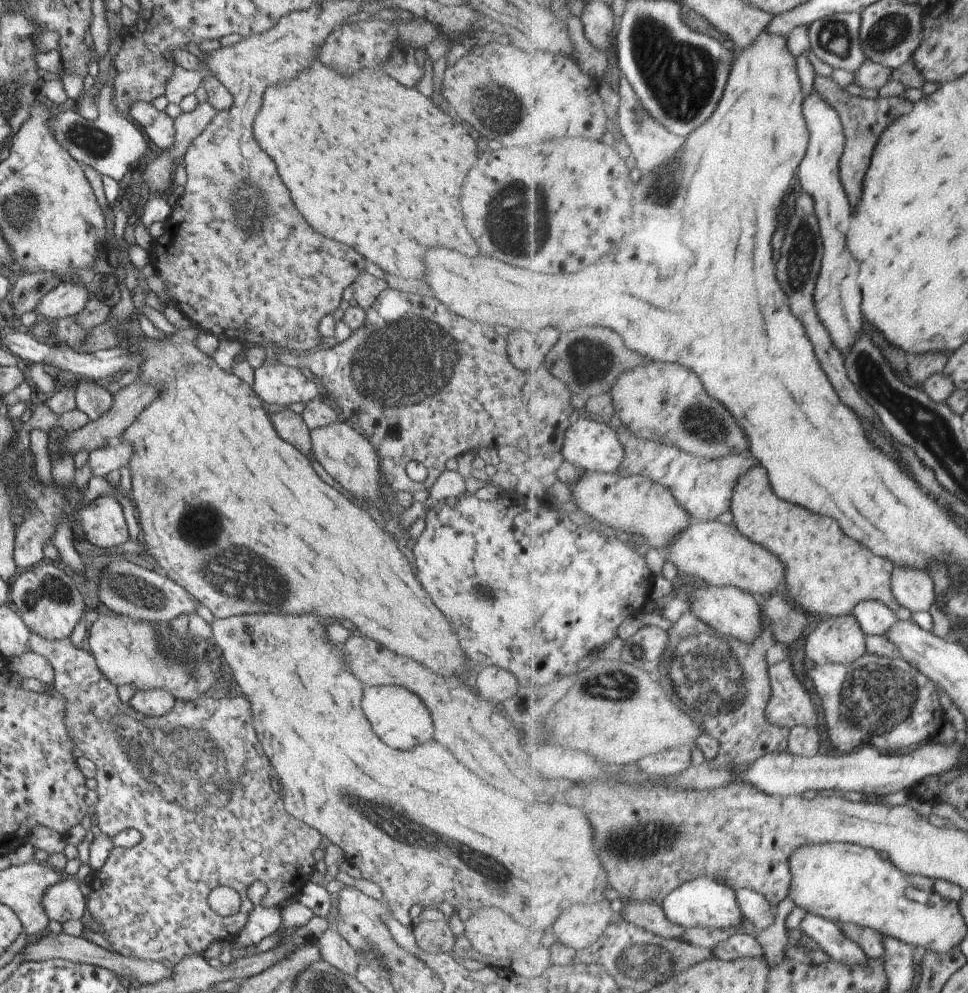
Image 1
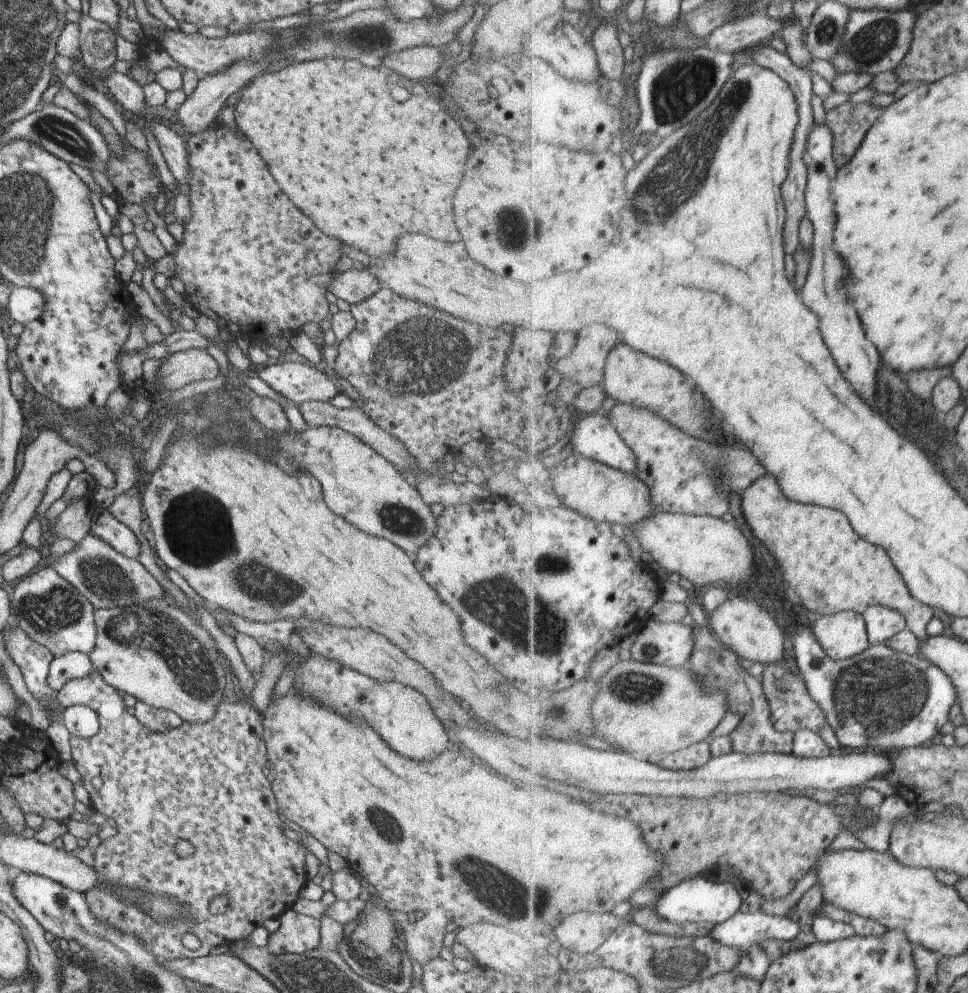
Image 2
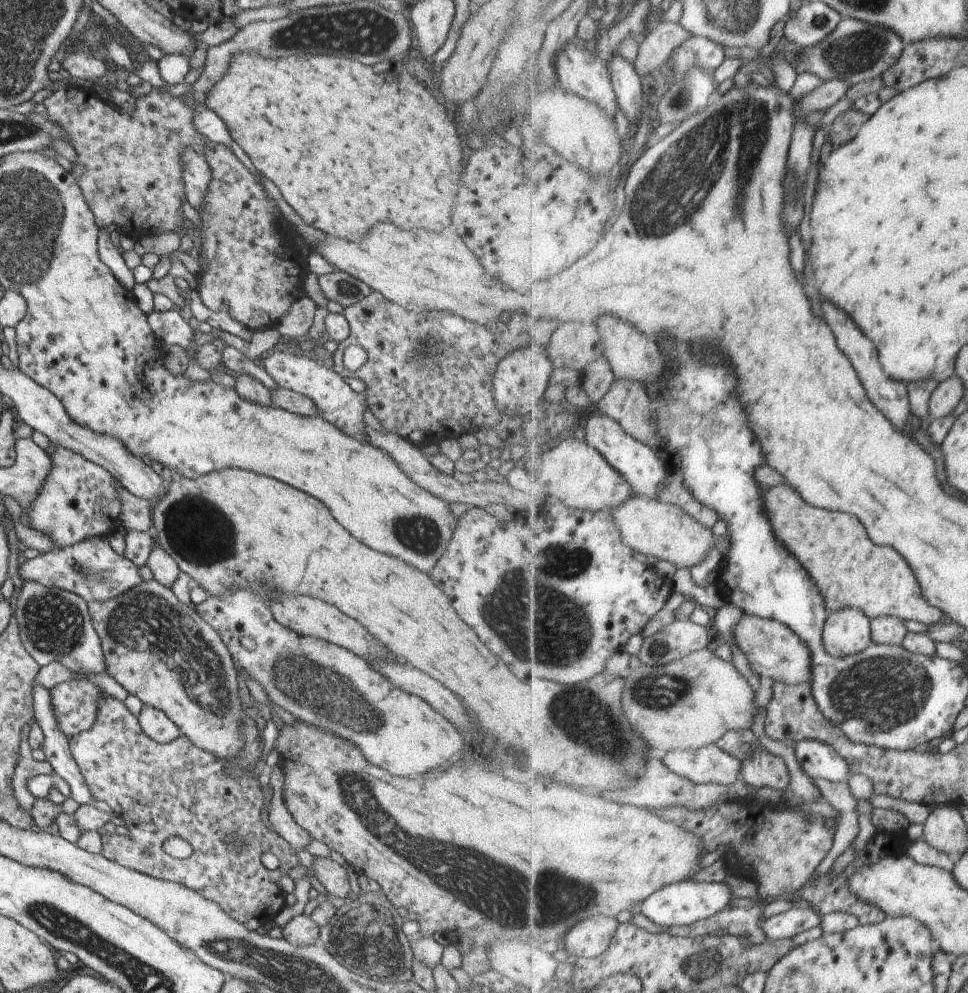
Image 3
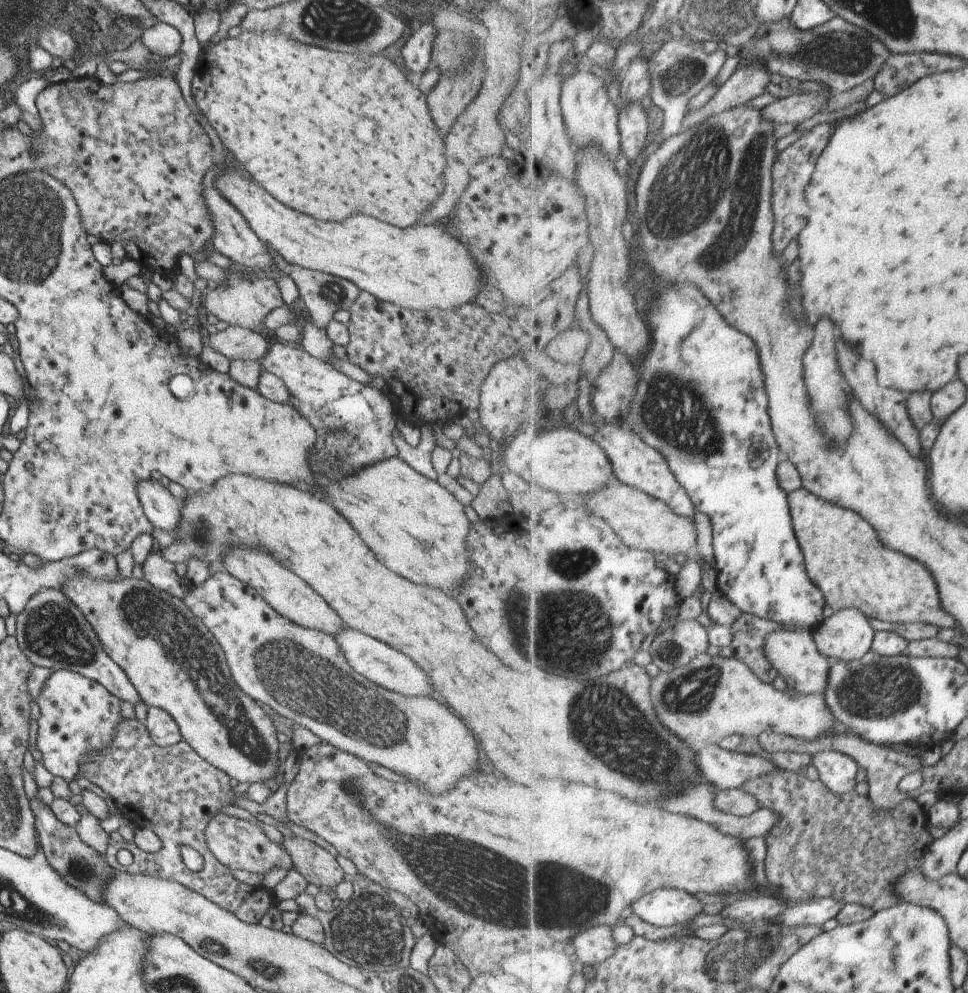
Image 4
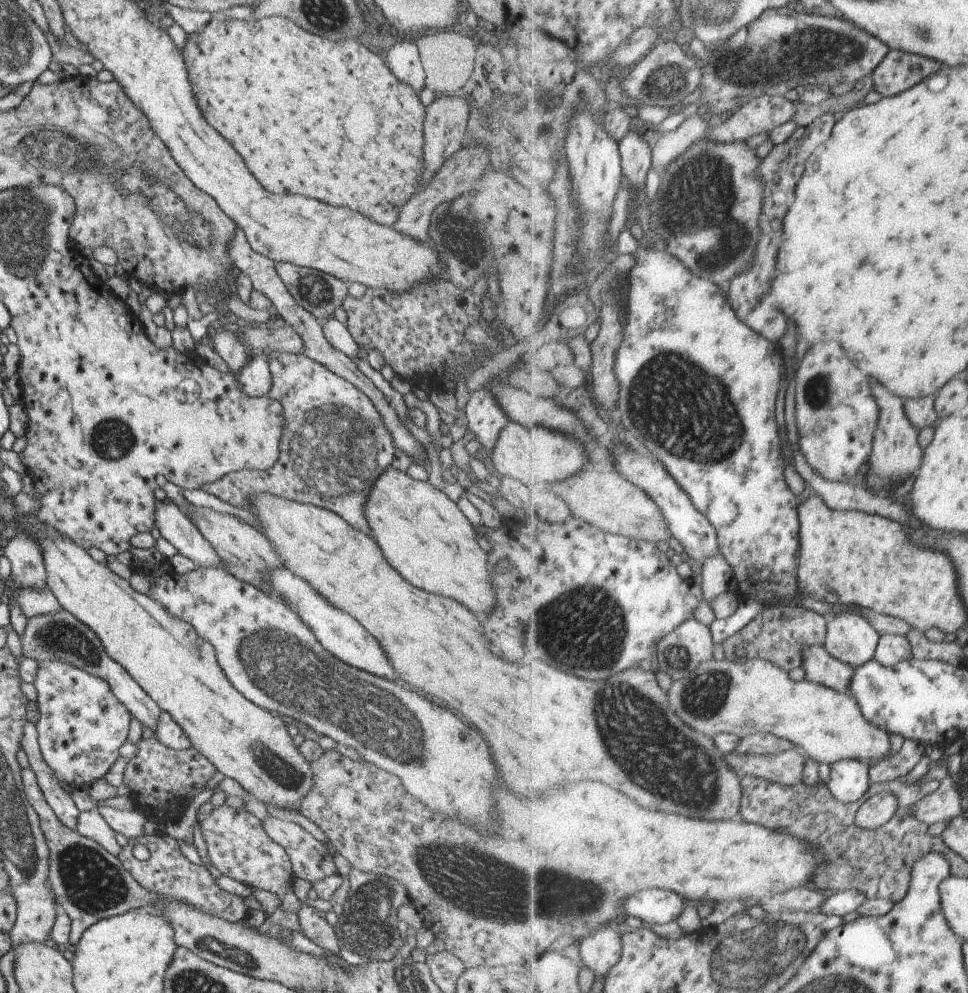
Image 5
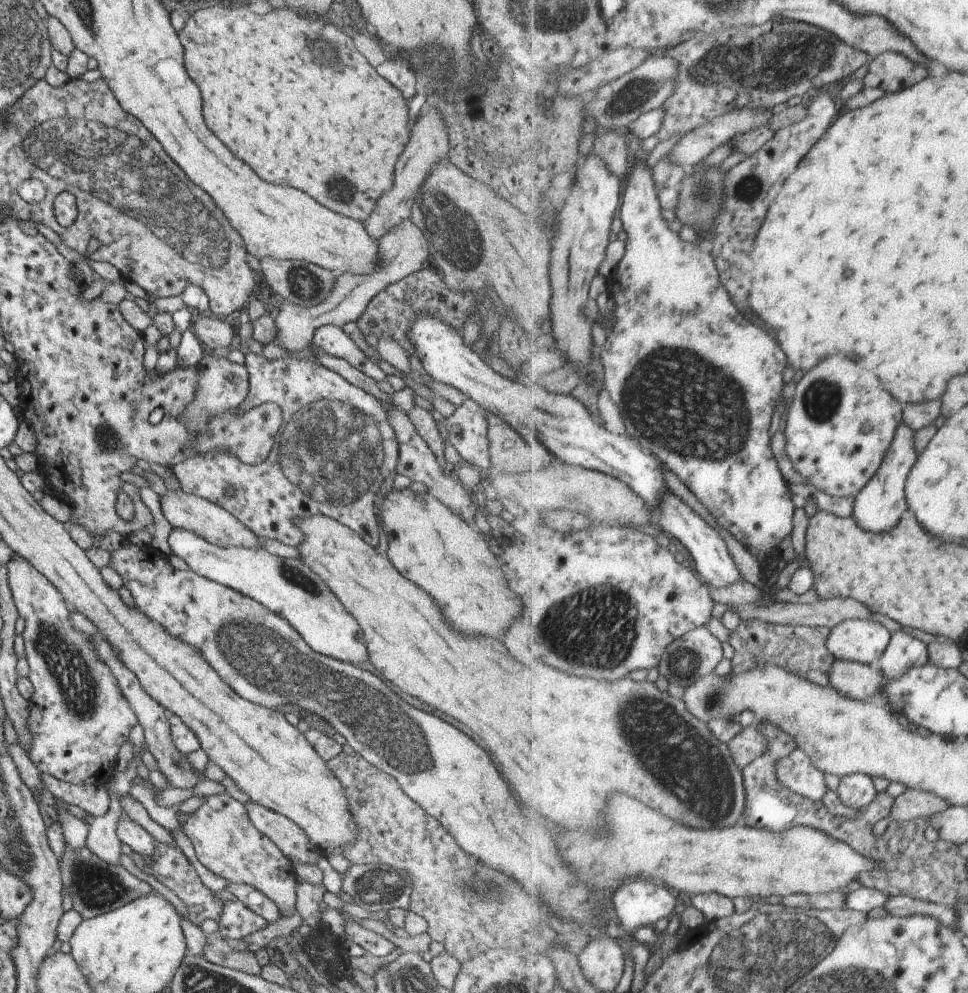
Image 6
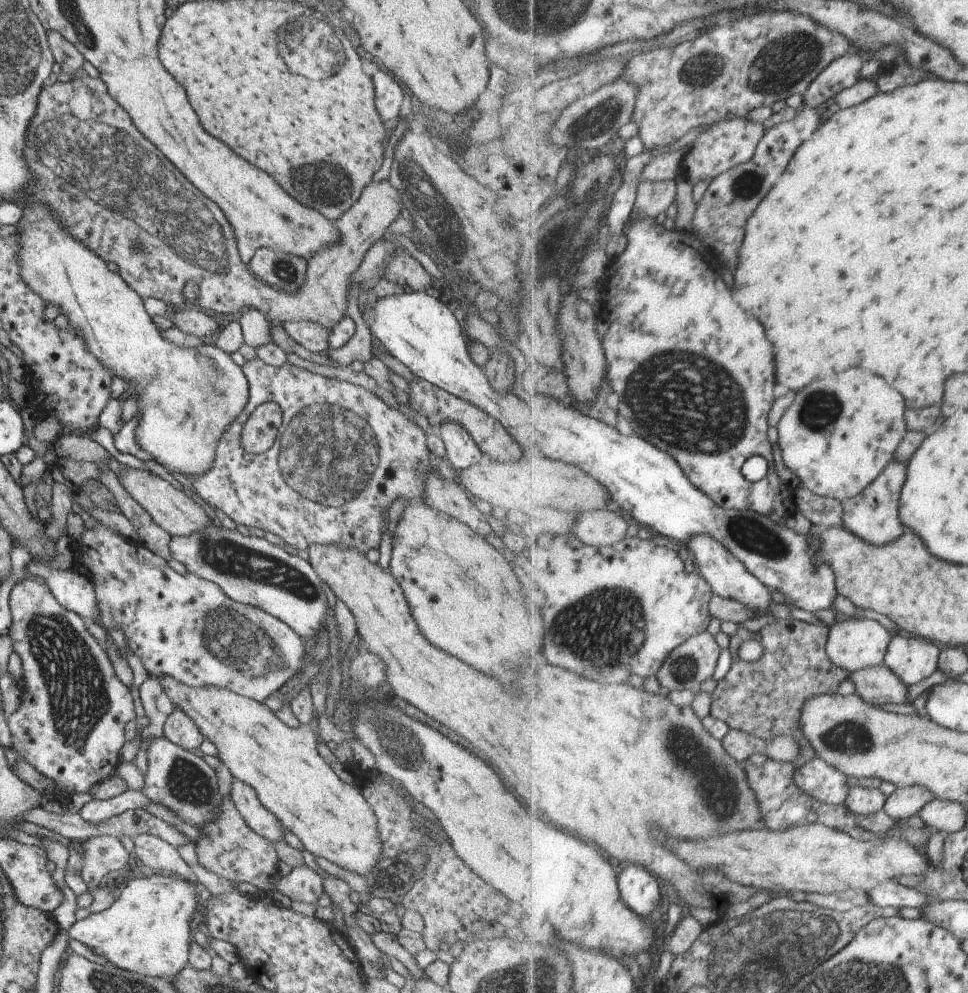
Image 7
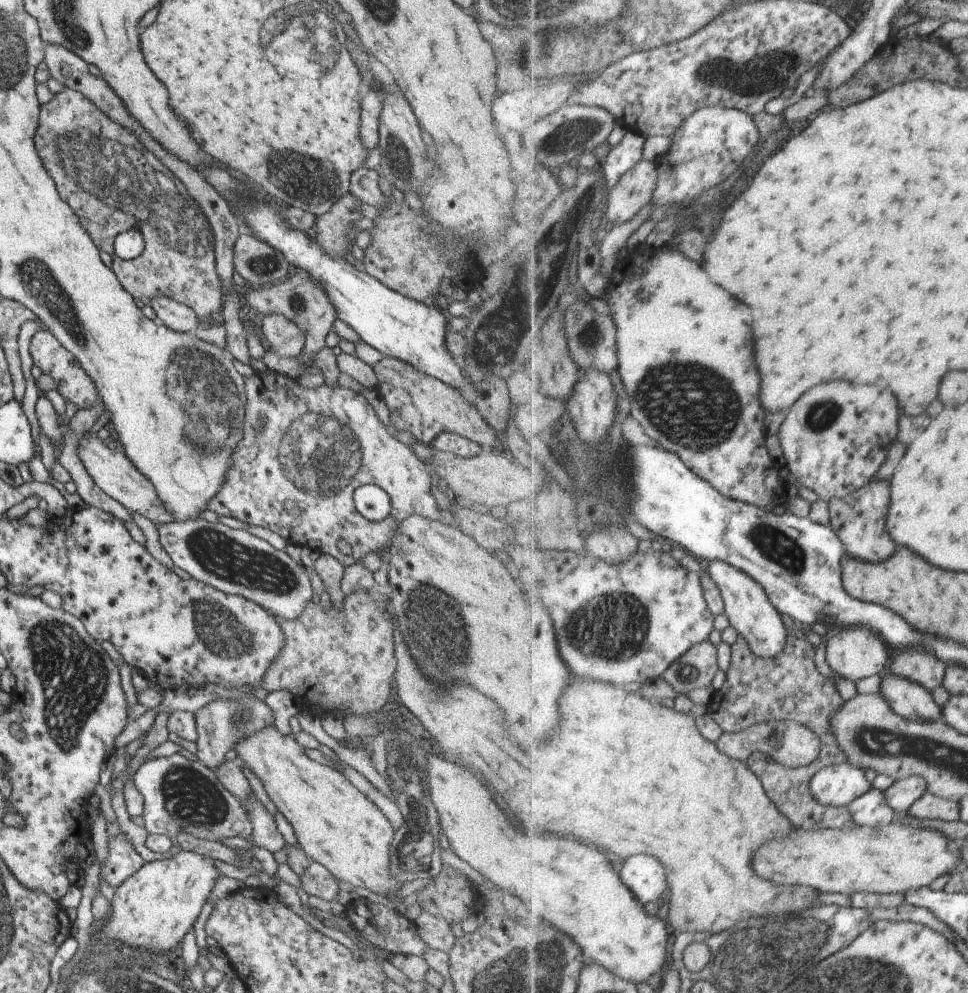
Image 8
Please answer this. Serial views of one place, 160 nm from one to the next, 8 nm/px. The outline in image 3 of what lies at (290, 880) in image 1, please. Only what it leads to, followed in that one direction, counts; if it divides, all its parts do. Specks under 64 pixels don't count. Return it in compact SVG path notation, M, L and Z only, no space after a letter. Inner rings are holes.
M101 693L97 700L95 724L89 730L68 738L68 748L94 801L100 800L109 805L112 815L119 817L129 831L130 837L118 836L116 833L100 836L100 856L140 874L177 882L197 892L205 900L215 902L225 914L246 930L260 930L263 925L271 923L285 906L285 894L277 886L277 878L285 877L289 869L299 863L295 850L274 831L267 830L259 819L264 802L263 792L257 779L251 778L251 770L261 758L263 740L259 738L259 730L254 721L246 715L243 718L241 734L246 745L232 762L219 760L213 754L199 750L183 735L173 742L158 744L141 731L137 718L131 715L127 706ZM227 766L245 768L245 772L239 778L231 778L225 772ZM227 834L239 836L239 850L229 846ZM171 836L177 836L191 846L189 858L175 860L162 850L163 842ZM264 852L273 853L277 858L279 864L275 870L267 870L261 864L260 856Z

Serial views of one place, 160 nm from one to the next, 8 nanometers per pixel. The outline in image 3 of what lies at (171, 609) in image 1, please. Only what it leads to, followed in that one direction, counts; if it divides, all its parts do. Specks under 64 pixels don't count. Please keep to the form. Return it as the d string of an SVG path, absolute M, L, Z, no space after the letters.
M91 536L67 548L53 548L31 560L20 559L17 566L19 579L37 582L43 587L57 588L79 596L85 603L91 600L111 600L142 582L138 567L111 549L105 537Z

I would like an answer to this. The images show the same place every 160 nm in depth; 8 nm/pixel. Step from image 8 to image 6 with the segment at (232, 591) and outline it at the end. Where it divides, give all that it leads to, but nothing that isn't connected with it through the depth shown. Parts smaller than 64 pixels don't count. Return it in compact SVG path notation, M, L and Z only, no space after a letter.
M171 529L167 544L171 553L189 567L190 571L221 584L255 602L265 606L269 612L281 616L303 638L311 651L350 664L362 664L367 661L366 646L361 630L355 620L343 609L333 596L332 591L301 560L295 558L279 558L260 548L228 548L215 547L205 540L187 532L187 530Z

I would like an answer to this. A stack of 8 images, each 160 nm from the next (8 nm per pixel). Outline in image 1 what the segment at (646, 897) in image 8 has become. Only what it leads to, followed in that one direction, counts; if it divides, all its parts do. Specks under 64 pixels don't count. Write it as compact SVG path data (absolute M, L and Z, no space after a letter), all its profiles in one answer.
M699 877L684 882L662 902L665 914L671 922L686 929L707 927L708 929L731 929L745 924L746 918L739 904L736 892L726 883L719 883L711 877Z

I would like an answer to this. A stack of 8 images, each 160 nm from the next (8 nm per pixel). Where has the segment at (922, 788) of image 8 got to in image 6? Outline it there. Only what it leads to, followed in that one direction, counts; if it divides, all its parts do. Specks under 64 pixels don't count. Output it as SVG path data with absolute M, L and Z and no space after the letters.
M907 789L895 799L890 818L897 820L929 818L933 814L944 812L950 806L947 800L929 791Z

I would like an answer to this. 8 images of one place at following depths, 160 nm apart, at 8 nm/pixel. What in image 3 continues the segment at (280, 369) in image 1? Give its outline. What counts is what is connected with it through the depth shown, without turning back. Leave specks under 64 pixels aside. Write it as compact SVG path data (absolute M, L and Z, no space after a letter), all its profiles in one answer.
M286 347L274 349L269 355L262 357L258 363L277 386L311 400L313 408L317 410L317 417L325 420L327 424L335 426L337 430L341 430L345 436L351 436L359 442L369 443L365 436L363 423L363 412L367 408L365 394L353 392L332 368L323 366L320 361L314 362L307 358L305 353L293 354Z

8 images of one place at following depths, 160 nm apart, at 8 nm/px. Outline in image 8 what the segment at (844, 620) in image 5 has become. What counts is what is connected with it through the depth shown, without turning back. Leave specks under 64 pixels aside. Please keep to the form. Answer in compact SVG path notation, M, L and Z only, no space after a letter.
M868 626L842 627L840 632L828 639L826 660L833 672L853 682L863 680L867 676L875 676L888 671L892 655L879 633Z

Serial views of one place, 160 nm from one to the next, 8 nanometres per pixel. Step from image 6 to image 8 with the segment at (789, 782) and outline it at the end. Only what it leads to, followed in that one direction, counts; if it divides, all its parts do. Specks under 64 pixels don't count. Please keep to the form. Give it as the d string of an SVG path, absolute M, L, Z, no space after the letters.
M851 762L832 764L814 774L810 791L824 805L849 807L850 804L871 789L865 770Z

